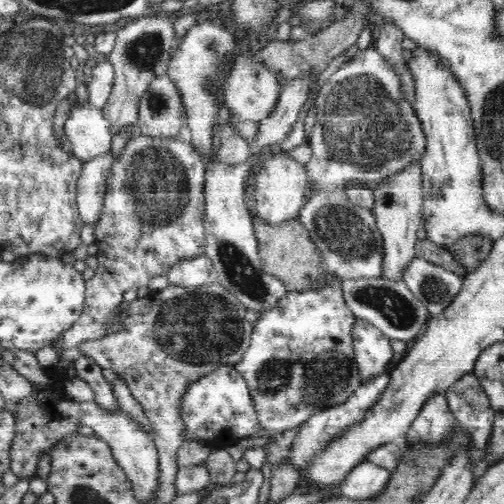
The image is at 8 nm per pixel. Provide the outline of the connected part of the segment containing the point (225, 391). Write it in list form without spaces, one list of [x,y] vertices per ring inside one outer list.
[[[232,365],[218,367],[193,381],[181,394],[177,412],[183,422],[183,438],[187,442],[190,442],[190,438],[200,438],[202,430],[216,430],[220,434],[228,434],[230,438],[239,440],[254,436],[260,428],[258,413],[255,411],[247,381]]]

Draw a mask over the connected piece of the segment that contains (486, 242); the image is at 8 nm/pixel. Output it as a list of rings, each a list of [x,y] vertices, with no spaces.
[[[483,235],[464,236],[448,250],[468,273],[476,270],[490,255],[494,240]]]

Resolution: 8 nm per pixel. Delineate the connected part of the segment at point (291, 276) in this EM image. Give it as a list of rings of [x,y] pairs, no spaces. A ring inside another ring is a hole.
[[[255,213],[252,216],[252,224],[259,241],[259,257],[263,262],[264,271],[273,278],[280,279],[280,282],[284,283],[285,291],[302,294],[302,290],[308,290],[306,280],[318,278],[318,274],[325,271],[322,253],[315,247],[310,233],[303,227],[299,218],[288,220],[288,224],[284,226],[269,226]]]

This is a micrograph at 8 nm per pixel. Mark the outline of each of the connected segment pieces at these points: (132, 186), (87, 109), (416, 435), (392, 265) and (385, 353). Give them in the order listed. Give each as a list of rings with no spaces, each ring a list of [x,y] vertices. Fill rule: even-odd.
[[[138,132],[135,133],[126,142],[124,149],[120,152],[120,156],[115,158],[110,168],[110,176],[106,180],[106,192],[104,193],[104,200],[102,205],[102,210],[98,219],[98,222],[93,226],[95,234],[95,244],[98,244],[98,252],[95,254],[98,259],[98,270],[95,270],[95,275],[85,280],[85,302],[83,308],[83,314],[80,316],[79,320],[76,320],[70,330],[66,334],[59,336],[55,348],[58,350],[70,350],[70,348],[76,348],[78,344],[89,340],[96,340],[106,338],[106,318],[108,314],[116,312],[116,306],[122,304],[122,294],[126,290],[137,290],[146,286],[150,282],[151,278],[154,276],[164,276],[168,271],[171,270],[175,264],[178,264],[184,259],[194,259],[197,256],[202,256],[205,254],[205,228],[204,228],[204,214],[205,212],[205,202],[204,202],[204,187],[206,187],[206,175],[207,166],[204,165],[202,154],[200,154],[190,142],[184,142],[178,140],[177,137],[150,137],[148,135],[142,135]]]
[[[89,102],[76,104],[70,110],[63,130],[73,155],[82,162],[98,158],[111,148],[113,129],[103,110],[92,107]]]
[[[438,392],[430,396],[422,406],[418,416],[413,420],[410,428],[403,438],[403,442],[413,439],[424,441],[444,440],[448,436],[452,424],[456,424],[446,393]]]
[[[420,162],[407,169],[402,175],[387,179],[373,188],[374,192],[374,216],[377,227],[384,241],[384,260],[382,260],[382,274],[380,277],[392,281],[403,280],[405,266],[415,257],[416,234],[423,223],[421,206],[424,200],[424,192],[421,190]]]
[[[356,318],[352,335],[356,363],[360,369],[360,382],[371,382],[380,375],[388,374],[397,356],[390,346],[390,338],[383,335],[374,325]]]

